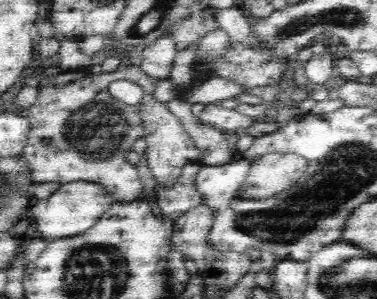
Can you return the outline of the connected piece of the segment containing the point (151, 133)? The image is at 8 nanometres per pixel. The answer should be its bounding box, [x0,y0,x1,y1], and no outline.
[139,94,200,186]

